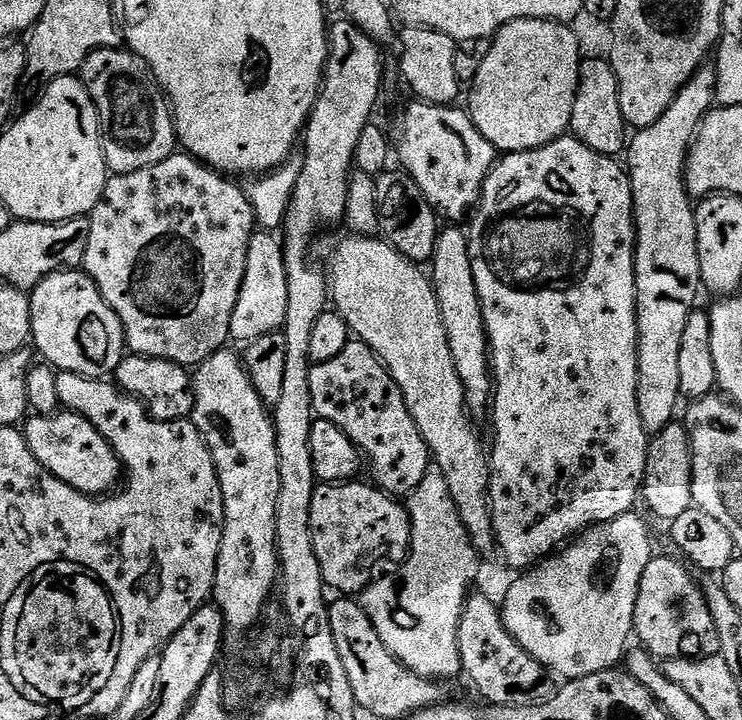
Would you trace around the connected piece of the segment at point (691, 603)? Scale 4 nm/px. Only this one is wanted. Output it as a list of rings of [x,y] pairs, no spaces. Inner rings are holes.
[[[653,555],[652,561],[646,566],[646,574],[642,574],[638,602],[634,610],[635,639],[637,641],[640,639],[639,643],[653,657],[659,658],[661,661],[699,660],[701,656],[715,656],[720,650],[718,630],[714,624],[714,618],[710,614],[710,606],[708,599],[704,596],[703,587],[699,583],[696,585],[689,565],[681,562],[675,555],[672,556]]]

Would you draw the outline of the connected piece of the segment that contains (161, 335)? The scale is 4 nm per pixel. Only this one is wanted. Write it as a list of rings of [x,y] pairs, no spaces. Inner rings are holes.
[[[174,154],[158,162],[158,166],[146,166],[146,170],[134,170],[134,174],[122,174],[109,179],[104,197],[90,213],[90,238],[86,242],[82,268],[96,283],[102,298],[112,307],[114,314],[118,314],[124,327],[124,342],[131,355],[149,356],[152,360],[169,360],[175,364],[195,366],[229,343],[232,335],[230,322],[234,306],[238,302],[238,294],[242,290],[242,278],[246,274],[246,254],[250,248],[250,238],[258,228],[255,210],[248,199],[247,191],[243,187],[240,189],[232,180],[235,179],[217,172],[216,169],[187,154]]]

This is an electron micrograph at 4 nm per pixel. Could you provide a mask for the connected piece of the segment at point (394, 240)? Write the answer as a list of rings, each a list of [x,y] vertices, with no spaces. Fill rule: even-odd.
[[[385,170],[375,177],[380,219],[379,235],[387,240],[391,248],[398,250],[415,264],[427,265],[432,259],[441,230],[436,211],[430,206],[430,202],[426,202],[426,194],[418,190],[418,182],[414,182],[412,176],[403,170],[392,171]]]

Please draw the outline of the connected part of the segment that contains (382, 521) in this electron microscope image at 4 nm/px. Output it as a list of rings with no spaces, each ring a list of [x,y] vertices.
[[[341,482],[339,484],[317,483],[314,490],[314,502],[310,502],[310,538],[314,538],[314,554],[318,554],[318,566],[322,566],[322,578],[329,589],[336,594],[359,594],[371,586],[374,574],[384,574],[403,564],[412,547],[412,519],[408,516],[408,509],[397,497],[387,493],[379,486],[356,484],[357,482]]]

